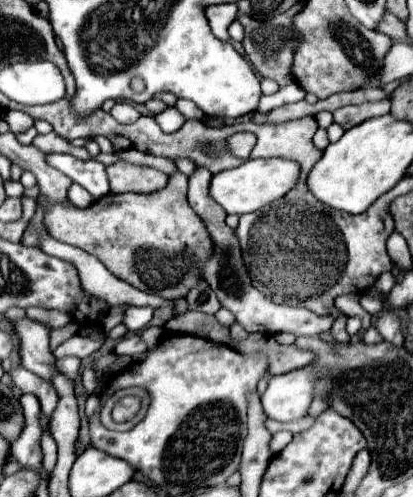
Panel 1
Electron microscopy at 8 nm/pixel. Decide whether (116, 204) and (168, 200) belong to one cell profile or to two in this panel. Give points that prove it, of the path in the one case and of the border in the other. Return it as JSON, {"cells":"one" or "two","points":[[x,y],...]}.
{"cells":"one","points":[[140,211]]}

